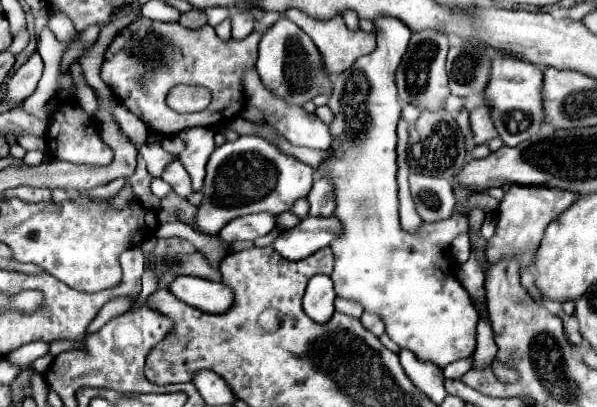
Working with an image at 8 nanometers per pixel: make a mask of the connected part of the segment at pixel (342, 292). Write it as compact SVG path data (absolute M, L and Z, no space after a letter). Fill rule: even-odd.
M376 17L374 19L374 27L376 27L376 35L378 35L378 47L374 53L370 55L364 55L360 59L356 59L356 63L340 73L334 81L334 87L332 87L332 95L330 95L330 101L328 101L328 107L332 109L334 113L334 121L330 123L330 133L334 137L332 141L332 147L328 149L330 151L330 157L326 161L320 163L318 171L322 177L330 179L332 185L334 185L334 203L336 203L336 209L334 209L334 217L342 223L342 235L332 241L332 253L334 253L334 273L330 275L332 281L334 281L334 289L336 289L336 295L342 297L342 299L350 299L350 301L356 301L364 307L364 311L370 311L370 313L376 313L382 317L384 325L386 325L386 333L390 335L392 341L396 341L402 349L410 349L412 353L416 353L418 359L424 359L424 361L432 361L434 365L438 367L446 367L458 359L464 359L464 357L470 357L474 353L474 347L476 347L476 325L478 325L478 311L476 307L472 305L470 301L470 295L468 291L460 285L460 281L456 279L456 263L450 259L450 245L452 241L460 235L460 233L466 233L468 231L468 217L464 215L458 215L454 213L452 217L444 219L444 221L436 221L434 223L423 223L422 227L418 229L418 233L406 233L402 227L400 227L400 219L398 219L398 183L396 183L396 125L398 125L398 119L400 119L400 103L398 103L398 93L396 93L396 83L394 83L394 71L396 71L396 65L400 65L400 57L406 53L406 47L408 47L408 41L410 41L410 35L412 31L408 29L406 23L402 23L400 19L396 17Z

